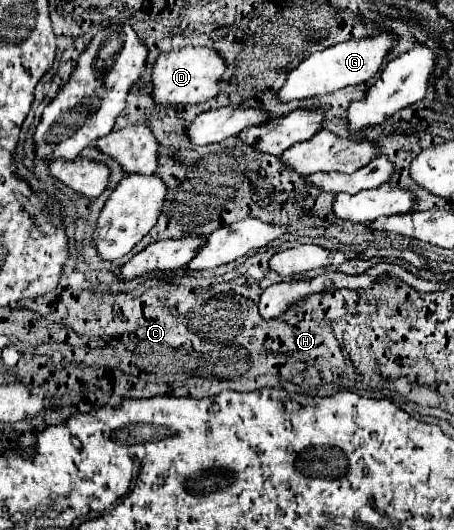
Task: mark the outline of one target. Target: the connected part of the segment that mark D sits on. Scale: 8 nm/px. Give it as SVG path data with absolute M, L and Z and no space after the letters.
M186 47L170 53L162 53L154 63L154 99L162 105L196 105L204 103L220 93L220 83L226 73L224 57L212 47Z

